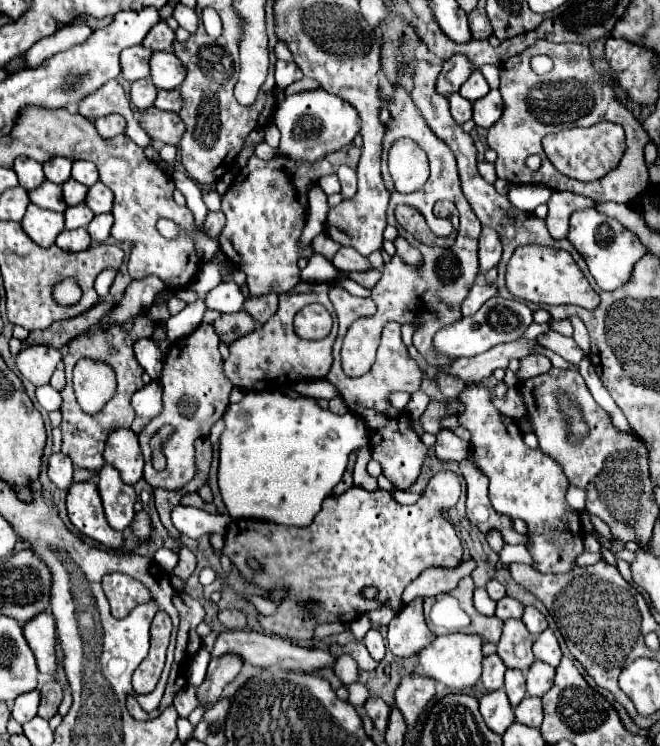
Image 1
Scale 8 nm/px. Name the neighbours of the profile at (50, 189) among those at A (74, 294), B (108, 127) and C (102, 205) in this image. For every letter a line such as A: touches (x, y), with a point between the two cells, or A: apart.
A: apart
B: apart
C: apart

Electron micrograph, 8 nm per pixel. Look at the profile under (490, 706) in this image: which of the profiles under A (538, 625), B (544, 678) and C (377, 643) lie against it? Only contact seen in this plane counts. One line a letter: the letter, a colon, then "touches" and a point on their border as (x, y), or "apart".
A: apart
B: apart
C: apart

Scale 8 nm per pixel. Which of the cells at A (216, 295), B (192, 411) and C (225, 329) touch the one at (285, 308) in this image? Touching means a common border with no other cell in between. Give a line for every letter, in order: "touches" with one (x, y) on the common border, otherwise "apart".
A: apart
B: touches (226, 375)
C: touches (243, 336)

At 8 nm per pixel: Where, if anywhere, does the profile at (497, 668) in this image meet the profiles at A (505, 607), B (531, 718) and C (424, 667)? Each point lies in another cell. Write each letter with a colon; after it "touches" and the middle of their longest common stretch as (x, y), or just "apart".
A: apart
B: apart
C: touches (481, 669)

